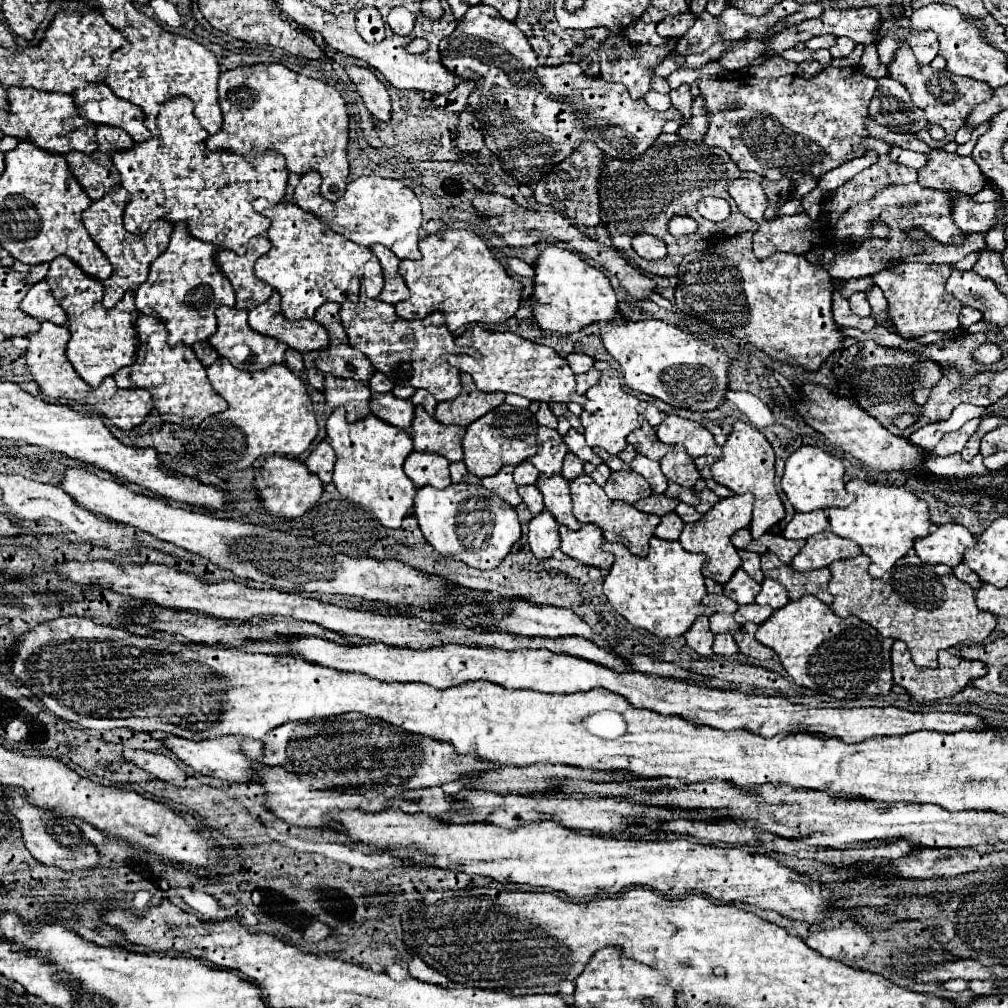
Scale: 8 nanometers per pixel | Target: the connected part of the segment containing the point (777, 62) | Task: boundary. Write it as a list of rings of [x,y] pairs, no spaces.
[[[771,57],[769,61],[765,61],[759,67],[749,67],[749,75],[757,77],[757,79],[773,79],[773,77],[783,77],[783,75],[793,75],[797,69],[797,63],[793,61],[785,61],[781,57]]]

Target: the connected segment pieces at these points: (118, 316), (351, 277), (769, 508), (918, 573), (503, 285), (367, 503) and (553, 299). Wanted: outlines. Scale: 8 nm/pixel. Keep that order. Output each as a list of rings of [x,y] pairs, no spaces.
[[[57,257],[45,279],[51,287],[55,301],[67,313],[67,329],[71,331],[71,341],[67,345],[67,359],[79,377],[91,385],[99,387],[105,377],[115,375],[121,367],[133,365],[137,357],[137,333],[135,321],[139,311],[135,309],[135,293],[125,293],[125,297],[113,309],[105,309],[101,305],[101,281],[91,281],[91,277],[83,277],[81,269],[75,269],[67,257]]]
[[[277,203],[269,209],[265,205],[259,207],[259,211],[271,219],[267,231],[271,251],[259,257],[255,263],[255,275],[279,291],[281,311],[289,321],[313,319],[323,303],[343,303],[345,293],[359,293],[361,285],[365,285],[367,297],[377,299],[383,289],[383,273],[369,247],[361,247],[331,231],[313,213],[303,211],[295,203]]]
[[[737,421],[733,425],[731,435],[727,437],[727,443],[723,445],[723,459],[715,461],[711,465],[713,479],[725,487],[729,487],[733,493],[747,493],[751,491],[755,495],[755,509],[753,509],[753,521],[749,525],[749,531],[753,537],[761,537],[765,531],[769,531],[775,523],[779,523],[785,517],[785,507],[777,495],[775,489],[775,453],[771,443],[765,439],[765,435],[755,429],[749,423]]]
[[[865,554],[858,555],[851,559],[843,559],[837,563],[829,565],[829,571],[833,575],[829,593],[835,597],[831,609],[839,617],[849,617],[855,615],[861,621],[867,621],[873,625],[883,637],[891,639],[901,639],[907,643],[911,657],[917,667],[937,667],[937,653],[943,649],[949,649],[959,643],[983,643],[991,631],[997,625],[997,619],[989,611],[981,611],[975,603],[975,591],[959,581],[953,575],[953,569],[947,565],[927,565],[923,563],[917,555],[907,555],[897,561],[893,571],[885,573],[883,579],[873,579],[869,577],[868,567],[871,561]]]
[[[441,231],[435,235],[429,235],[427,239],[421,239],[419,249],[423,253],[423,259],[419,261],[401,261],[399,275],[405,279],[411,297],[403,303],[399,303],[397,315],[401,319],[423,319],[429,313],[441,311],[447,319],[447,329],[453,333],[457,329],[469,327],[473,323],[505,323],[515,315],[521,303],[521,283],[513,281],[505,267],[497,261],[497,257],[491,253],[491,249],[471,231]]]
[[[335,409],[331,413],[331,417],[327,419],[327,439],[337,453],[337,463],[335,463],[335,471],[333,471],[333,483],[335,483],[337,491],[343,497],[351,499],[353,503],[359,503],[359,505],[367,507],[369,511],[373,511],[383,527],[399,529],[401,521],[407,515],[413,515],[413,499],[417,493],[413,481],[403,471],[403,461],[413,451],[411,437],[403,429],[387,425],[385,421],[379,421],[375,415],[369,415],[357,423],[347,423],[345,409]]]
[[[545,245],[535,265],[535,295],[533,295],[533,317],[543,331],[577,333],[597,321],[613,321],[619,317],[619,301],[609,279],[579,255]]]

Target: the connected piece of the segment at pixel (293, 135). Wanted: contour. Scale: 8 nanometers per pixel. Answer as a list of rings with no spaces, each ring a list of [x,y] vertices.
[[[263,63],[251,67],[237,67],[231,71],[221,73],[219,77],[219,105],[223,111],[223,127],[217,135],[211,135],[207,141],[209,151],[229,151],[239,155],[263,153],[269,149],[279,151],[287,159],[289,171],[297,175],[305,175],[309,171],[317,171],[323,179],[321,195],[329,201],[337,201],[343,197],[345,187],[349,183],[349,163],[347,163],[347,149],[349,149],[349,111],[345,99],[339,91],[319,79],[305,77],[295,73],[279,63]]]

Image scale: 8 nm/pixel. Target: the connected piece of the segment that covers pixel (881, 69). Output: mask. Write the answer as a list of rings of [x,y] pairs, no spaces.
[[[869,45],[861,57],[861,71],[873,79],[881,79],[887,75],[887,67],[879,61],[879,53],[875,45]]]

